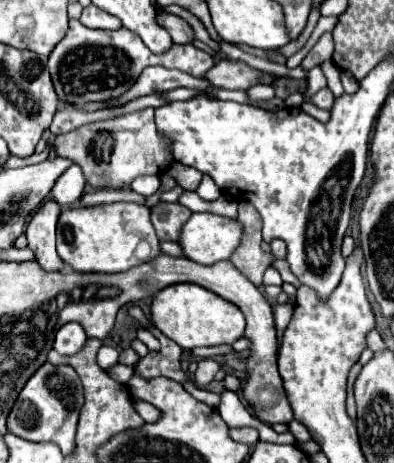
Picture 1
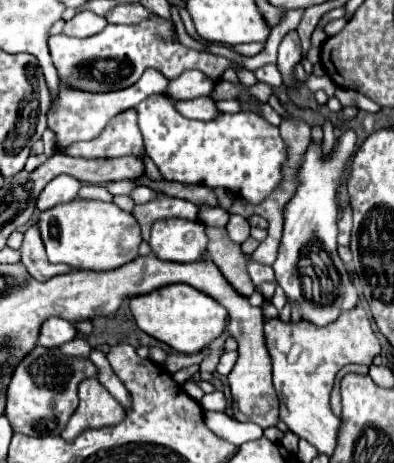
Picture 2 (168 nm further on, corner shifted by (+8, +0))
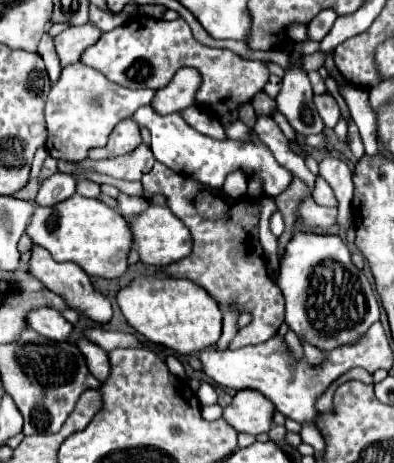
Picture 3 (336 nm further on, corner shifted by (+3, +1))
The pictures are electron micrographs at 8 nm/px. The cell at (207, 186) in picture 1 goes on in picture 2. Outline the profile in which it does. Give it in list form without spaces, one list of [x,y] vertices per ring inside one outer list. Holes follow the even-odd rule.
[[[198,205],[198,219],[202,219],[204,223],[208,223],[210,227],[224,227],[228,223],[228,213],[220,207],[212,207],[212,205]]]

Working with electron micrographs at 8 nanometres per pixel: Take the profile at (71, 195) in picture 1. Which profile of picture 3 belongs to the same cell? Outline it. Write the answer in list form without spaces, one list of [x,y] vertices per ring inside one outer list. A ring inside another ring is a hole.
[[[53,174],[51,178],[43,180],[37,196],[35,196],[35,204],[39,206],[55,206],[61,200],[67,200],[69,196],[75,194],[75,178],[69,174]]]

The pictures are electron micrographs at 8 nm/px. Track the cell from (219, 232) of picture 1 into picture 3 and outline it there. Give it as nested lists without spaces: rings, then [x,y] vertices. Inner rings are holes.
[[[151,204],[151,206],[133,218],[129,222],[129,228],[133,232],[133,246],[137,248],[141,262],[163,268],[189,256],[193,248],[193,240],[191,240],[189,228],[167,206],[157,206],[157,204]]]

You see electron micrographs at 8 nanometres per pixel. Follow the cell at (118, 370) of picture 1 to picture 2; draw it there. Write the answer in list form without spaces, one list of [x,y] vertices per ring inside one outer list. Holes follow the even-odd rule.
[[[36,345],[36,349],[20,361],[8,385],[4,415],[12,423],[12,431],[22,435],[60,435],[78,407],[78,383],[84,377],[96,375],[98,369],[90,359],[66,357],[58,353],[58,349],[44,349]]]

